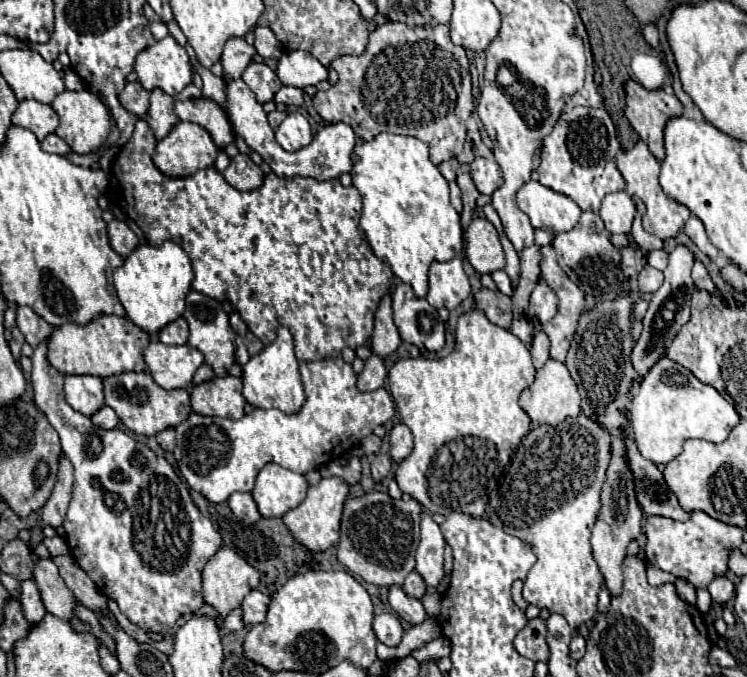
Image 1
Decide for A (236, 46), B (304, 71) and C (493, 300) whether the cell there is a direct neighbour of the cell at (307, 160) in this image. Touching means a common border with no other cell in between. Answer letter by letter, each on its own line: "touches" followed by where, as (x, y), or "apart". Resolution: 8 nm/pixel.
A: touches (232, 77)
B: apart
C: apart

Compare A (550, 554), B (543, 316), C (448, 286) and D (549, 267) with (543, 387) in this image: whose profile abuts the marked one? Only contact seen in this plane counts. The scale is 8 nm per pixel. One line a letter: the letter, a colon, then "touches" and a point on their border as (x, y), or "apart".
A: touches (558, 423)
B: apart
C: apart
D: touches (556, 359)

